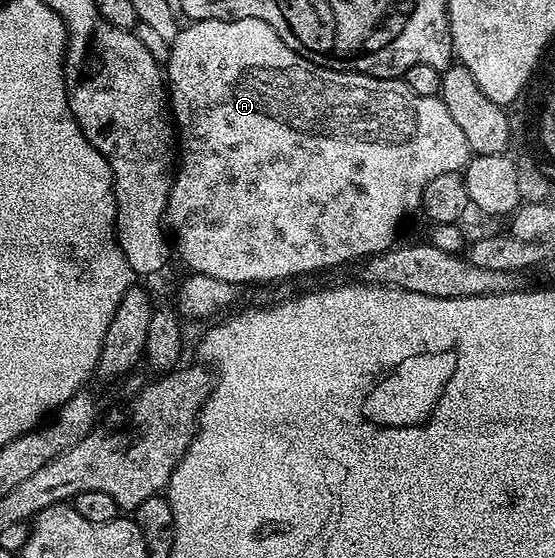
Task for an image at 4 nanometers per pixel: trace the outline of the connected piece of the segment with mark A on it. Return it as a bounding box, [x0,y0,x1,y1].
[164,19,471,287]

